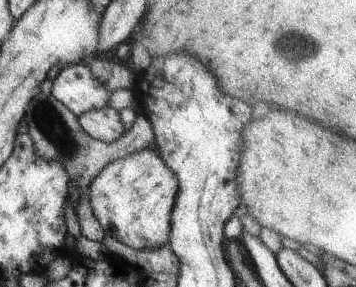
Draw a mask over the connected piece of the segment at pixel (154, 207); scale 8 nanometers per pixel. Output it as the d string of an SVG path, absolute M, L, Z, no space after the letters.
M155 148L117 158L93 178L89 201L106 233L133 249L154 250L169 243L171 214L179 180Z

